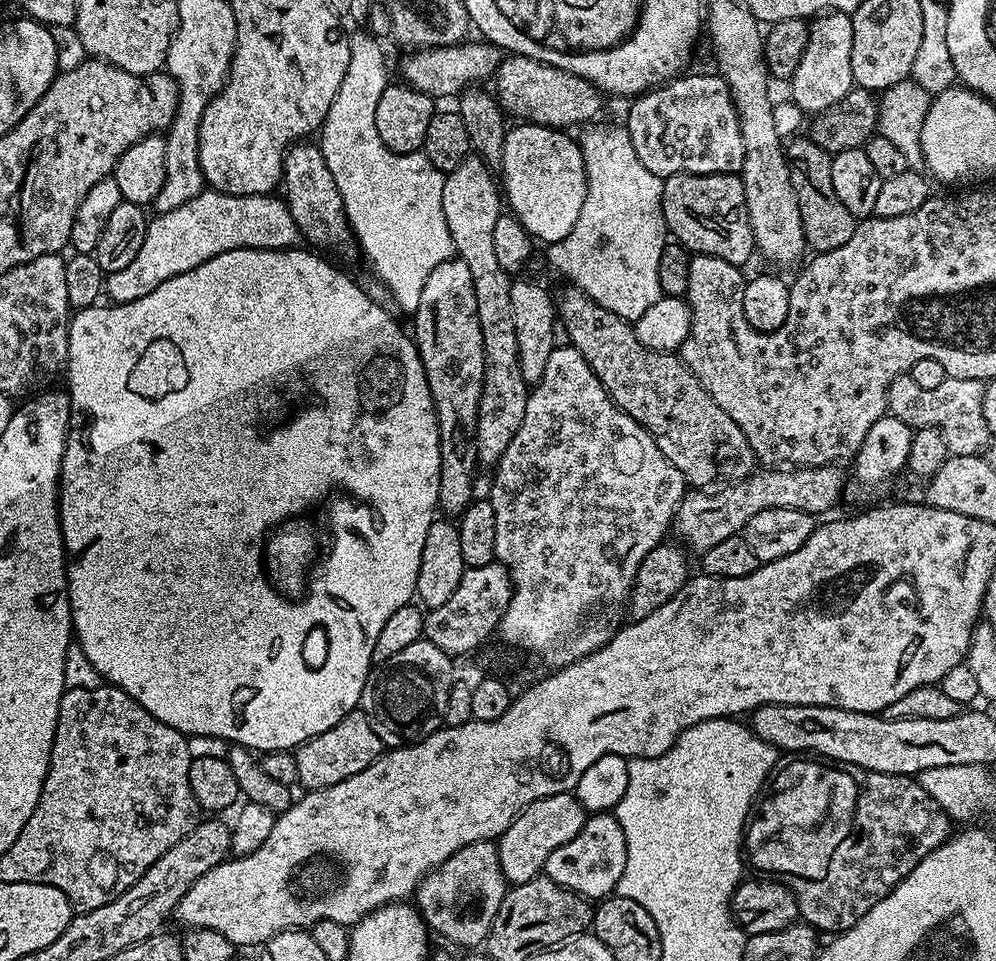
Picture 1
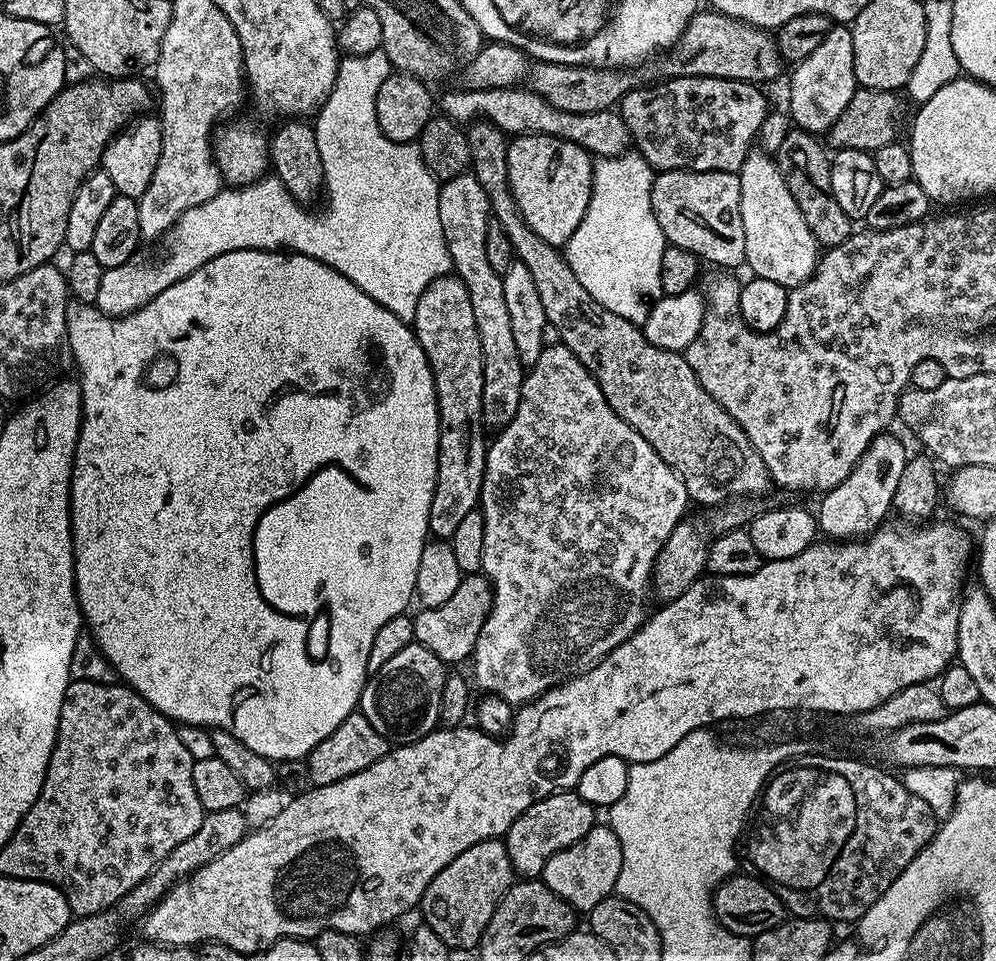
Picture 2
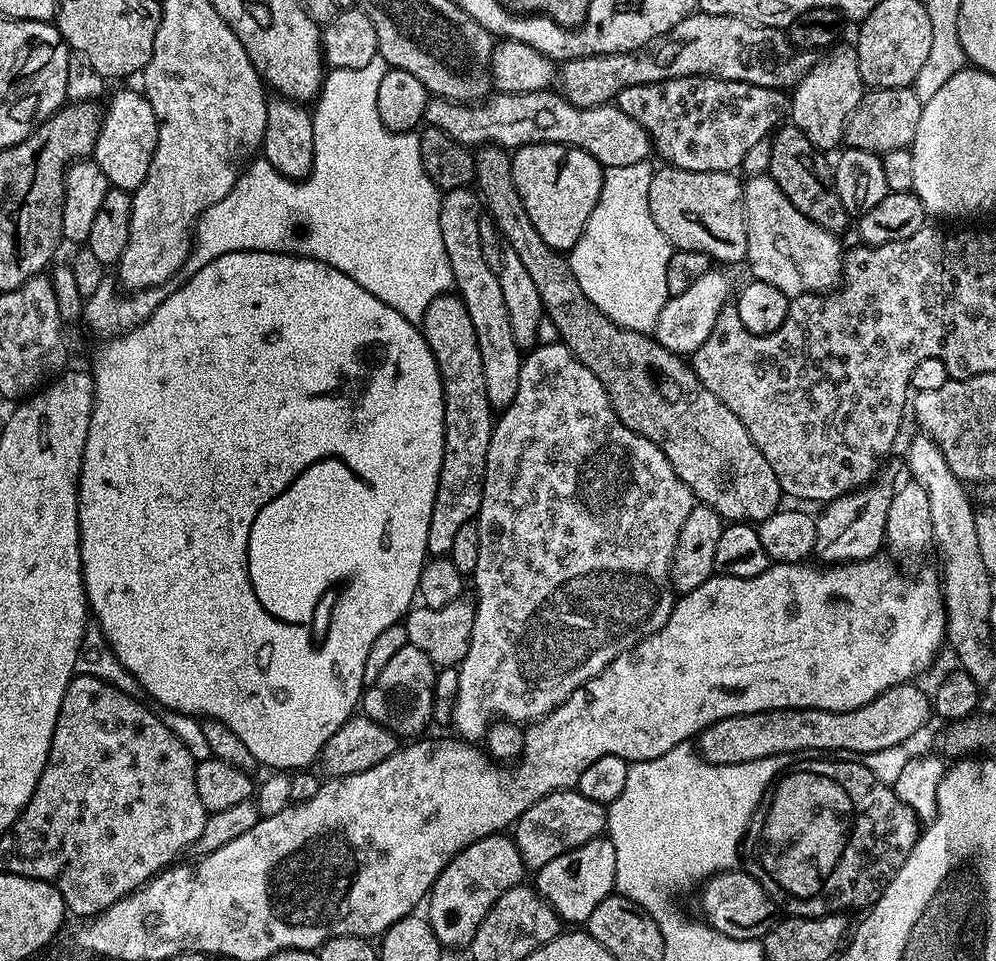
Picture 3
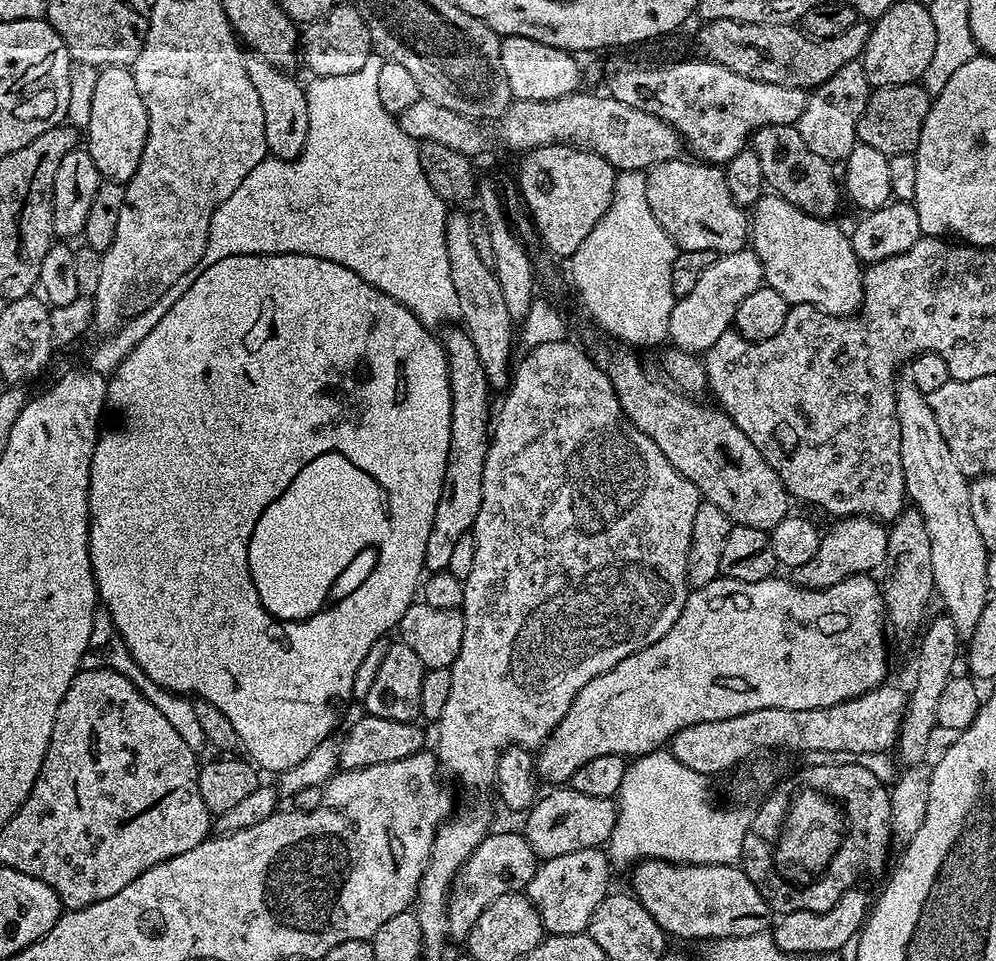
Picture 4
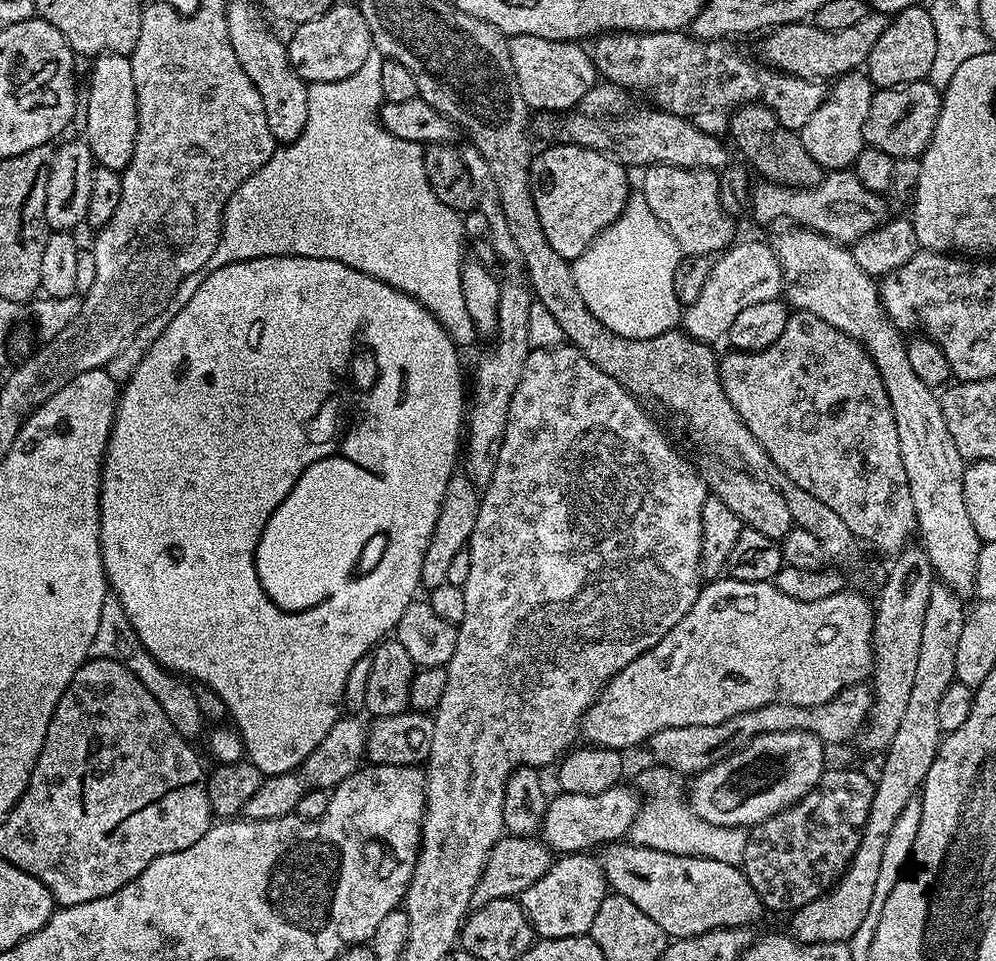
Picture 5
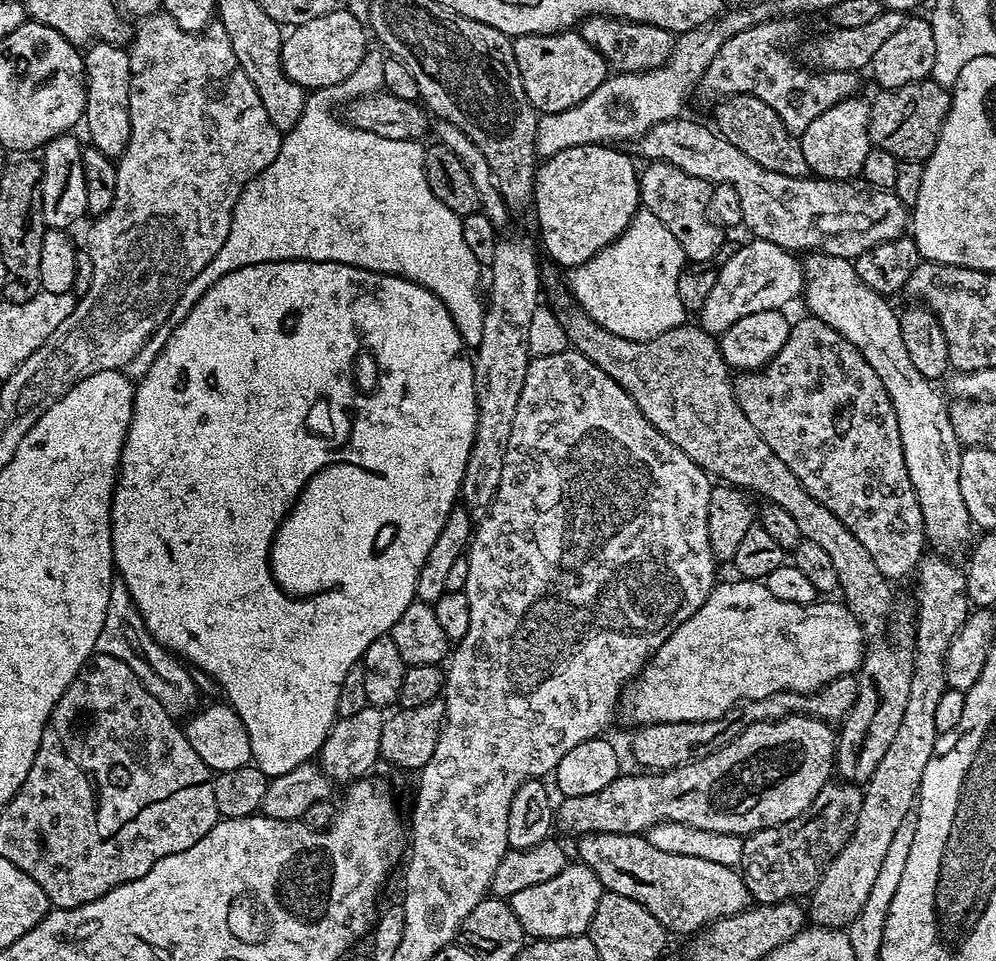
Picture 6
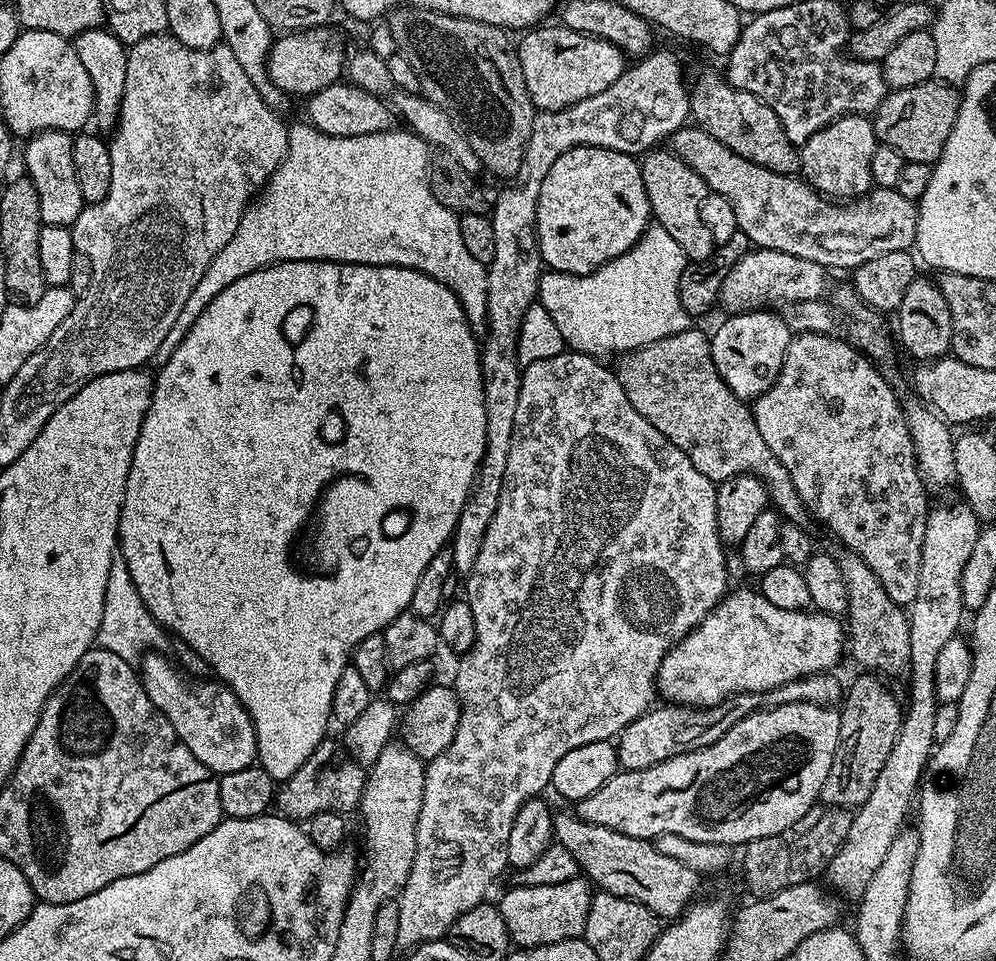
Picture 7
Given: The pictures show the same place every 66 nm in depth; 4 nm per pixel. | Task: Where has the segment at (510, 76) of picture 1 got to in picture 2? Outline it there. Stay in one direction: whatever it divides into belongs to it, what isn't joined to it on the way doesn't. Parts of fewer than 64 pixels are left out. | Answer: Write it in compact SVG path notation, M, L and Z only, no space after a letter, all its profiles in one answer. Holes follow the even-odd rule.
M711 10L697 11L690 18L686 30L671 48L626 69L605 68L591 64L531 65L526 77L527 87L537 92L550 106L570 114L594 114L615 109L620 99L636 88L683 76L713 76L727 80L776 80L786 61L776 45L776 37L769 29L754 28L744 20L735 20Z

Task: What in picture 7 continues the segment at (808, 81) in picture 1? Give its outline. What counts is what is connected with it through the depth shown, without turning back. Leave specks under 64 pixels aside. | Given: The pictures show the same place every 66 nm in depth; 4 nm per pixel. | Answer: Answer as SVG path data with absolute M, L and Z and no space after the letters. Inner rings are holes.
M840 116L822 130L818 130L818 134L811 136L806 143L799 145L799 175L807 180L817 192L826 197L835 198L837 201L847 202L855 197L862 196L873 187L870 158L874 158L877 143L876 131L869 117Z

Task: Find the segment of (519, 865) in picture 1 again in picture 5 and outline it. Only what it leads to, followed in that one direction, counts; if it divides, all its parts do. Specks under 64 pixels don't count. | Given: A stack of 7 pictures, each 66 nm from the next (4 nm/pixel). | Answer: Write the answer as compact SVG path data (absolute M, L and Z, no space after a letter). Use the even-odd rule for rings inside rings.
M617 786L602 790L602 794L570 794L560 792L548 802L548 809L540 823L539 839L543 840L553 853L587 853L613 842L620 842L631 831L632 823L642 803L635 791Z

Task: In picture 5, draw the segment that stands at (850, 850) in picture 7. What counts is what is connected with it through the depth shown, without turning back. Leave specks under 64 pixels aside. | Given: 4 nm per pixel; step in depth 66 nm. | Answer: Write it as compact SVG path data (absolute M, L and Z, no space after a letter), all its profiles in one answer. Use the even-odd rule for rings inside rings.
M933 583L930 606L926 606L926 622L922 625L922 647L918 649L918 667L914 673L914 686L910 689L910 703L906 705L902 723L898 725L898 734L894 734L883 753L884 765L880 768L880 777L877 775L874 780L876 793L870 802L870 814L864 823L864 831L860 833L860 845L848 869L829 892L791 913L790 935L793 940L803 944L843 944L854 934L854 930L858 930L858 926L862 926L862 921L870 911L870 902L874 902L874 886L878 882L878 869L882 867L882 846L886 846L886 838L890 838L894 818L898 818L902 806L906 806L906 802L913 799L923 785L930 766L936 761L936 751L940 749L942 733L938 726L938 702L946 686L956 680L955 655L966 617L966 606L964 608L960 600L963 599L947 584Z

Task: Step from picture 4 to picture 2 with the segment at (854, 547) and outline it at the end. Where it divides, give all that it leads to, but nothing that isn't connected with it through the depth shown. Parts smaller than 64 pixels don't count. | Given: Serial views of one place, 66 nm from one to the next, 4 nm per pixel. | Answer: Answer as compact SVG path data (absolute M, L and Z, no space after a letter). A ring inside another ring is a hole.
M881 434L875 436L862 458L856 464L856 469L838 486L819 497L818 528L825 537L836 542L847 542L863 538L876 531L881 524L889 519L893 511L894 494L898 490L898 482L902 479L902 470L906 470L906 462L910 452L904 449L904 444L896 436Z

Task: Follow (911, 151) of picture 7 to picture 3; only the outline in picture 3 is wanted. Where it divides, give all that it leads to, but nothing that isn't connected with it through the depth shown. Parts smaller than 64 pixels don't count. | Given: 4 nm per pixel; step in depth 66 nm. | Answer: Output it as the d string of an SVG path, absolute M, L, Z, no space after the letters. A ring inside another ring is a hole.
M915 87L874 88L865 91L854 114L844 127L843 143L849 148L883 154L899 148L911 148L914 133L918 130L918 118L922 118L924 101L918 98Z

